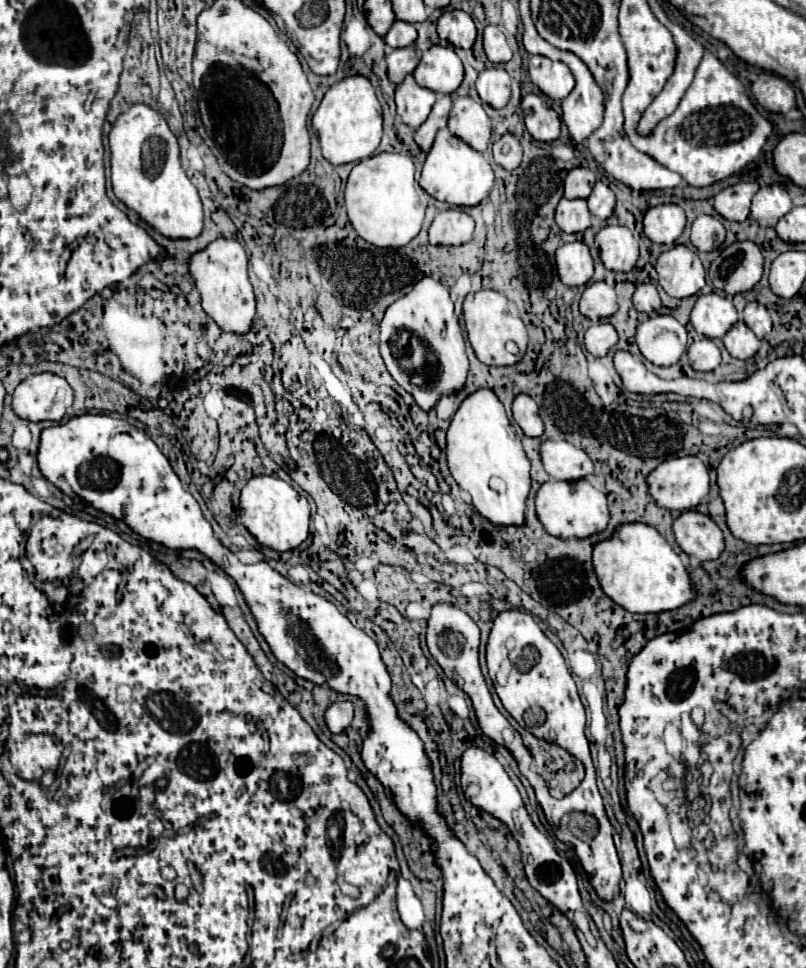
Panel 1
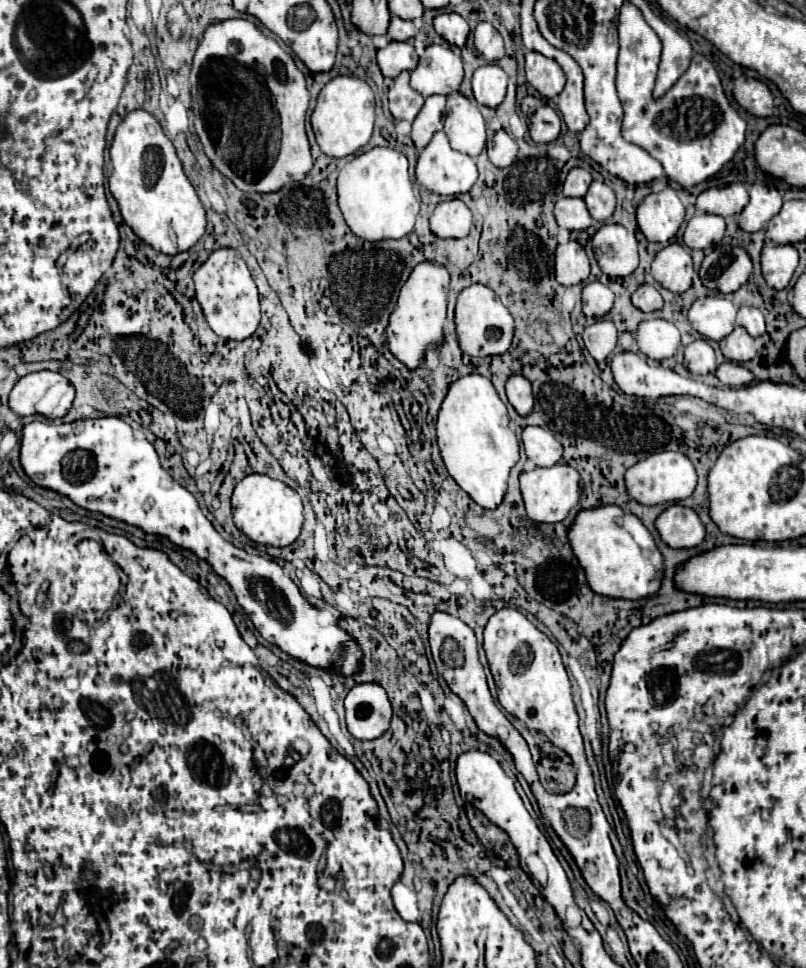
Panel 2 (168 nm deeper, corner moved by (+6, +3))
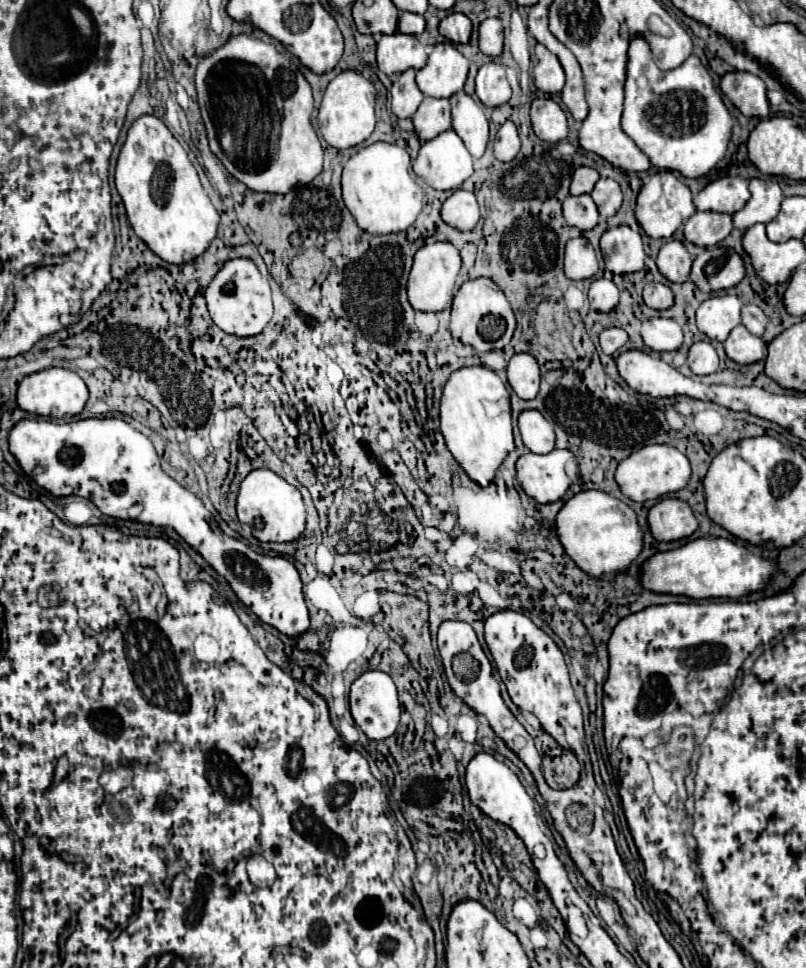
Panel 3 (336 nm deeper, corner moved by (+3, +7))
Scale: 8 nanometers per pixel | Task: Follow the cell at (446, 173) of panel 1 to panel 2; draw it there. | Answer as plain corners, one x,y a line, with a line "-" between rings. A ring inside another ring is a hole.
437,131
433,135
433,141
429,141
429,145
419,155
415,177
429,191
433,191
437,195
449,195
451,197
451,195
467,193
473,187
473,183
477,181
479,171
477,171
477,165
475,165
475,159
473,157
451,149
447,135
443,131

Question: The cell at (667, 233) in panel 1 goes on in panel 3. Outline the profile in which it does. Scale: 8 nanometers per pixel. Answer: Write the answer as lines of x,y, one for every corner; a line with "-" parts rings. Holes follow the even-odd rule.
658,171
652,177
648,177
636,199
636,219
644,233
652,239
670,239
676,233
676,229
688,217
692,217
692,213
696,213
692,193
672,171

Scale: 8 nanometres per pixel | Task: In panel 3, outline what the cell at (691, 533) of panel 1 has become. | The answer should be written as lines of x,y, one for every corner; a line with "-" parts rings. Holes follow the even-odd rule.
662,499
648,511
648,527
656,541
678,541
698,529
698,521
686,501

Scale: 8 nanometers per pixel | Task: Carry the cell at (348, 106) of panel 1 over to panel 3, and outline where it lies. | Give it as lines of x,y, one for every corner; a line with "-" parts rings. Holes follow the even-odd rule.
342,71
328,83
324,91
324,99
318,113
318,131
322,133
326,143
336,149
348,149
360,145
374,131
374,123
376,123
374,109
376,109
374,85
356,71

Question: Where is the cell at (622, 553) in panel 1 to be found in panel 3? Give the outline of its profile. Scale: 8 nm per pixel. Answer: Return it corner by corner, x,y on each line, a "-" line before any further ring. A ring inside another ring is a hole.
594,489
580,491
562,505
556,515
556,535
568,557
592,577
626,571
642,551
642,531
636,513
620,499

